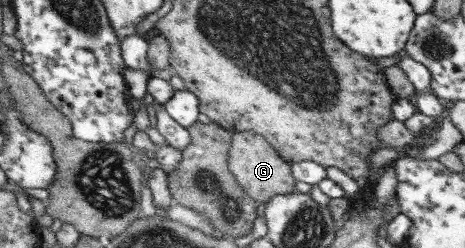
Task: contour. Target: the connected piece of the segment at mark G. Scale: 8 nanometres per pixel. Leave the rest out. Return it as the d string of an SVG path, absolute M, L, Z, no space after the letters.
M242 129L233 135L229 168L248 195L258 203L267 204L278 195L299 193L296 190L297 180L294 178L292 163L285 161L266 138L252 130Z

